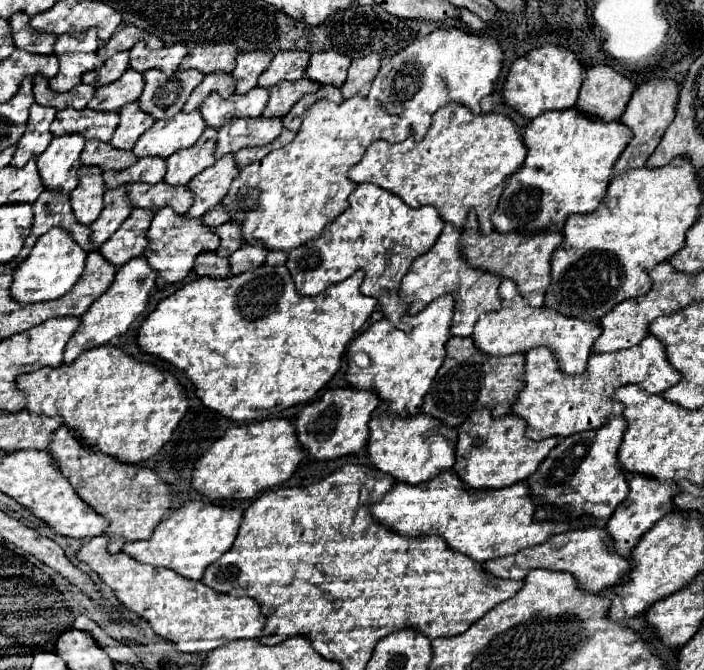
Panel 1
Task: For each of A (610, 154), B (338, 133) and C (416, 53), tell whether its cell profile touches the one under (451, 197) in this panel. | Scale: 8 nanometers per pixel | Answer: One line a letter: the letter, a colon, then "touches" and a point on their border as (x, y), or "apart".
A: touches (509, 178)
B: touches (365, 151)
C: touches (438, 110)

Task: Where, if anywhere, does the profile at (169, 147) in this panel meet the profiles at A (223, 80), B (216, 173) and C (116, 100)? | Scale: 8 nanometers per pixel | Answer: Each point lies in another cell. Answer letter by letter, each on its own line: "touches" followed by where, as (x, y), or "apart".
A: touches (190, 110)
B: apart
C: apart

